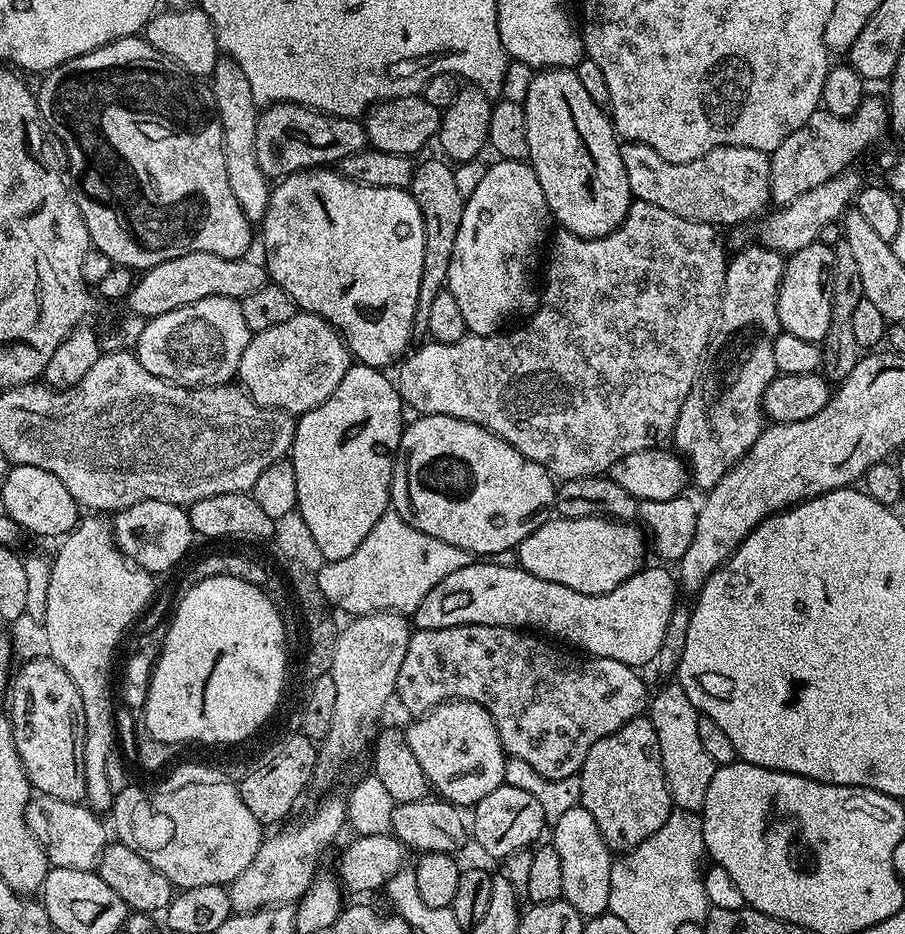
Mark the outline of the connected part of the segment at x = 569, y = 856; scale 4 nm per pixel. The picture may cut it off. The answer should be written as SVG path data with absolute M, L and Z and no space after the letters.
M577 806L568 810L562 818L558 818L551 832L550 843L558 850L558 859L562 861L563 899L585 918L605 915L609 911L614 852L602 838L598 822L594 822L587 810Z

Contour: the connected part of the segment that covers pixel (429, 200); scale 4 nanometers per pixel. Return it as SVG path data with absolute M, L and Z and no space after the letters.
M439 159L416 164L416 173L410 189L414 202L418 202L418 210L424 223L422 286L418 290L418 310L412 327L417 337L422 336L420 338L428 336L430 306L434 303L435 296L445 291L448 282L450 258L454 258L454 241L458 239L458 226L462 226L462 210L466 199L465 193L460 193L460 184L452 173L453 165L447 159Z

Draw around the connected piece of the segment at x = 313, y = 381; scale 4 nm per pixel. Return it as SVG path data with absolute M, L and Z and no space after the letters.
M300 310L287 322L253 335L242 354L238 380L258 406L303 414L332 397L353 363L348 345L335 326L312 312Z

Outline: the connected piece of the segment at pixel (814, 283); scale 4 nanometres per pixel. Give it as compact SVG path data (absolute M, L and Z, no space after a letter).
M814 243L802 250L791 253L787 257L782 274L782 282L778 286L778 318L783 331L794 334L798 338L806 338L806 342L820 344L830 330L830 306L832 305L832 267L836 257L834 248L822 243Z

